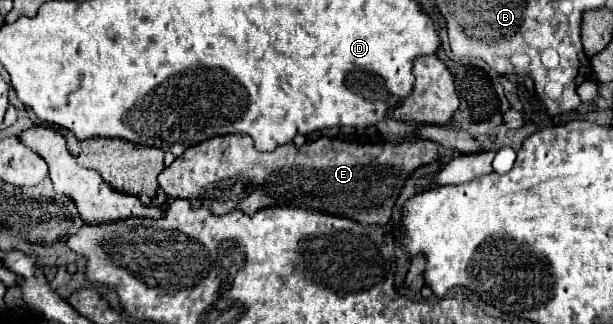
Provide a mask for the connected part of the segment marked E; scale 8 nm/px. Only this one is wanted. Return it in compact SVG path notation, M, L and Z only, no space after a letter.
M234 133L186 149L158 175L158 187L168 197L190 201L192 209L206 207L216 215L236 209L250 215L264 207L294 207L350 217L360 225L386 225L408 175L436 159L436 145L424 139L400 145L356 145L320 137L302 147L286 143L272 153L260 153L248 135Z

